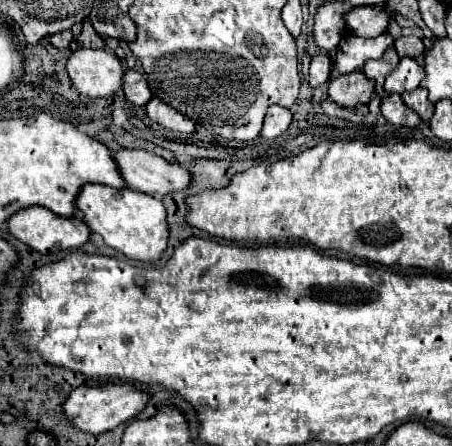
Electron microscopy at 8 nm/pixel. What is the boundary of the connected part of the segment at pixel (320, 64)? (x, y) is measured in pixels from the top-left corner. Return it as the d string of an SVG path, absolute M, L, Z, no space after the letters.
M316 55L312 57L310 63L310 87L320 87L322 83L330 81L330 73L332 73L332 59L328 55Z

